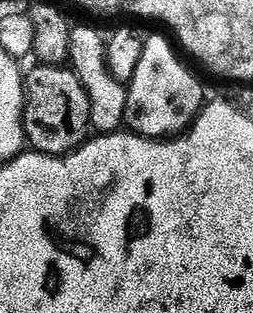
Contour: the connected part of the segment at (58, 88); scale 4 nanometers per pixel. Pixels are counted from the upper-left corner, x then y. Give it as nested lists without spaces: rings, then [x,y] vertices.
[[[40,63],[25,76],[23,134],[26,143],[46,156],[65,156],[86,144],[93,132],[90,96],[71,66]]]

